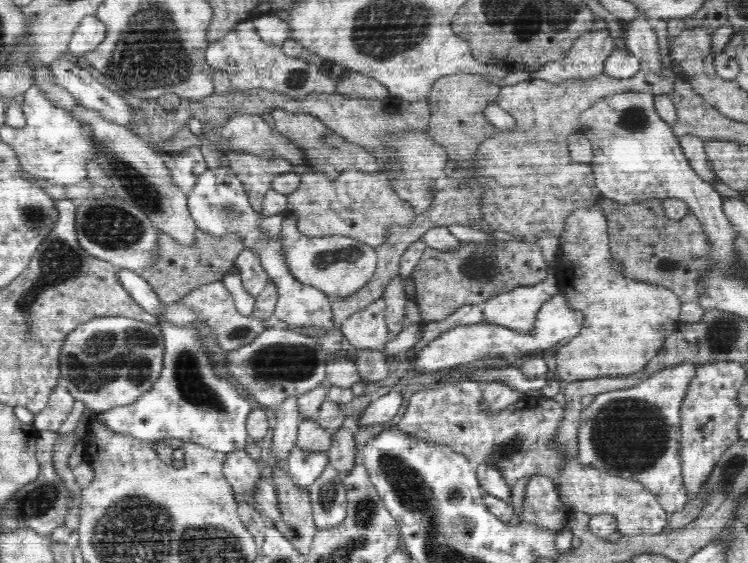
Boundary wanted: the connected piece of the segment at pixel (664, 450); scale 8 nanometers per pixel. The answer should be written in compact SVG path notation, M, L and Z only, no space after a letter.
M682 362L658 370L633 387L595 395L594 400L581 410L576 450L580 463L641 482L668 514L683 510L691 499L681 469L680 410L694 376L696 367Z

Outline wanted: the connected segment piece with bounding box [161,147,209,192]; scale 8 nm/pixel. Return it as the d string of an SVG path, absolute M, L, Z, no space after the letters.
M190 147L178 153L164 152L161 158L171 171L174 183L182 191L189 192L196 184L198 177L209 170L199 147Z

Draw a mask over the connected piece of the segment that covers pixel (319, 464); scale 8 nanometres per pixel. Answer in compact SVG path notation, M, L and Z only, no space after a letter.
M294 445L289 450L285 467L294 483L306 489L320 477L320 474L329 465L327 451L304 450L302 446Z

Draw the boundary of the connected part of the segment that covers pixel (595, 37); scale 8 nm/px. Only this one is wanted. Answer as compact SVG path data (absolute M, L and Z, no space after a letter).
M595 31L581 37L570 50L570 54L562 61L550 62L538 71L530 74L532 79L544 80L551 84L566 82L590 77L604 73L606 58L618 50L610 32Z

